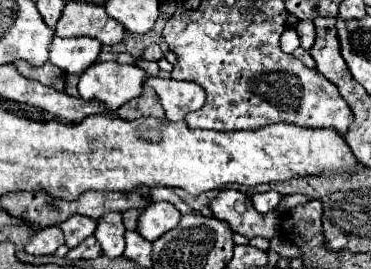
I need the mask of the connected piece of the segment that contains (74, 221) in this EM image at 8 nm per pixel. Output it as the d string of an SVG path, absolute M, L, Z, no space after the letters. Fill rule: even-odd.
M70 216L66 222L60 224L62 232L64 232L64 240L66 240L66 246L68 248L74 248L78 246L82 240L86 240L88 236L94 234L94 228L96 228L96 220L94 218L88 218L88 216Z

